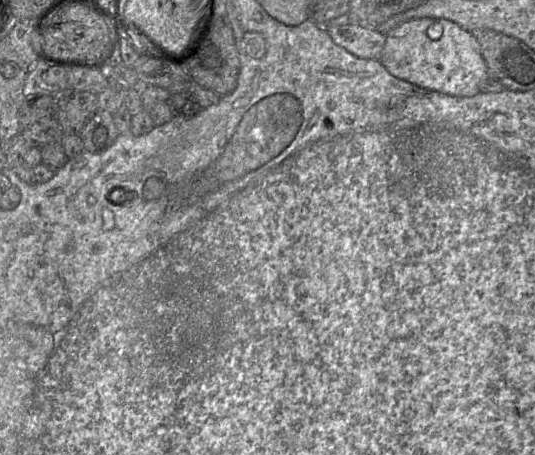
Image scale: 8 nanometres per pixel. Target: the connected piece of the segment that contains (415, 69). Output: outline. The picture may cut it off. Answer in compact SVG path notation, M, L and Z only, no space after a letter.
M419 19L395 28L386 35L379 60L394 77L450 96L475 96L488 80L488 69L473 33L444 19Z

